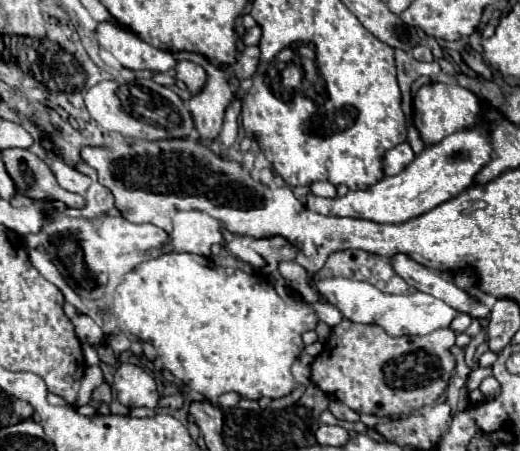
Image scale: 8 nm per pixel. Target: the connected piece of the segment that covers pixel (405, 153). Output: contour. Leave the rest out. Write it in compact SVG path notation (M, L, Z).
M401 143L401 145L393 147L393 149L385 155L385 173L387 173L387 175L401 173L413 159L415 159L415 153L413 153L413 149L409 147L409 143Z

